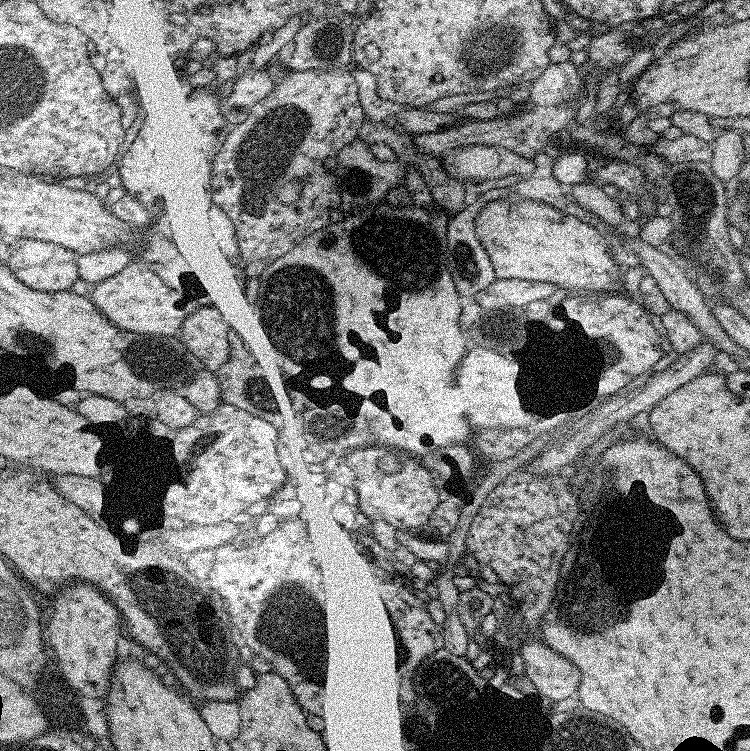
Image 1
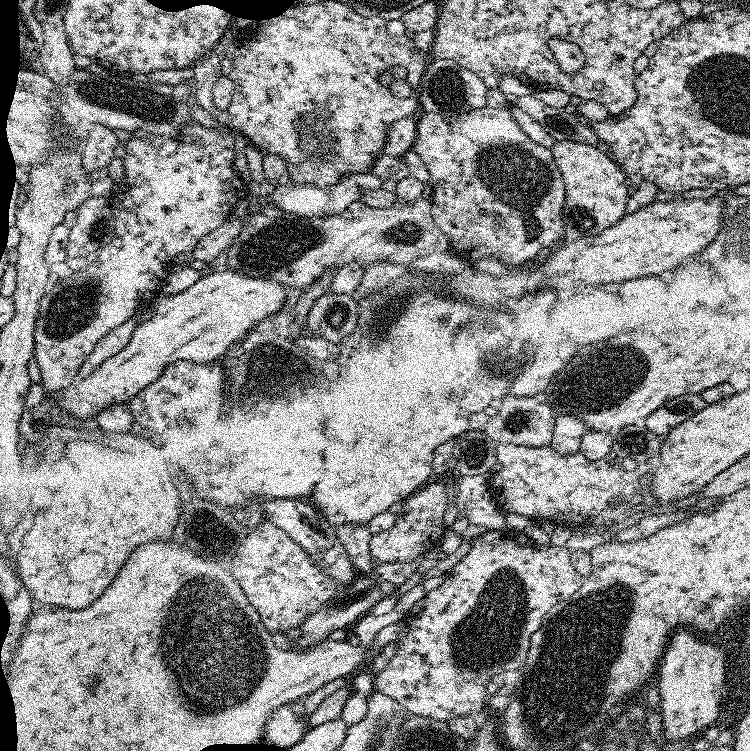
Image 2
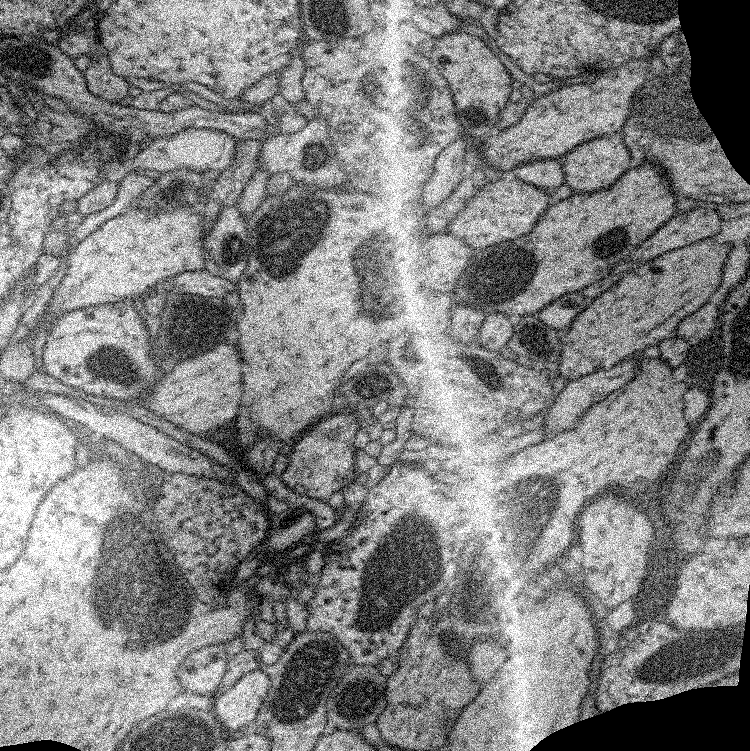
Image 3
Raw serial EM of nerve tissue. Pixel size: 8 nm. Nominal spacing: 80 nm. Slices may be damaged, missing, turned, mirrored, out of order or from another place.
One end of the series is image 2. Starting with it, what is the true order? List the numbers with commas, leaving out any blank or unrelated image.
2, 3, 1

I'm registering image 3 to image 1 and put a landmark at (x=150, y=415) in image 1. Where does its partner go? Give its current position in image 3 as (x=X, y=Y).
(x=521, y=325)

